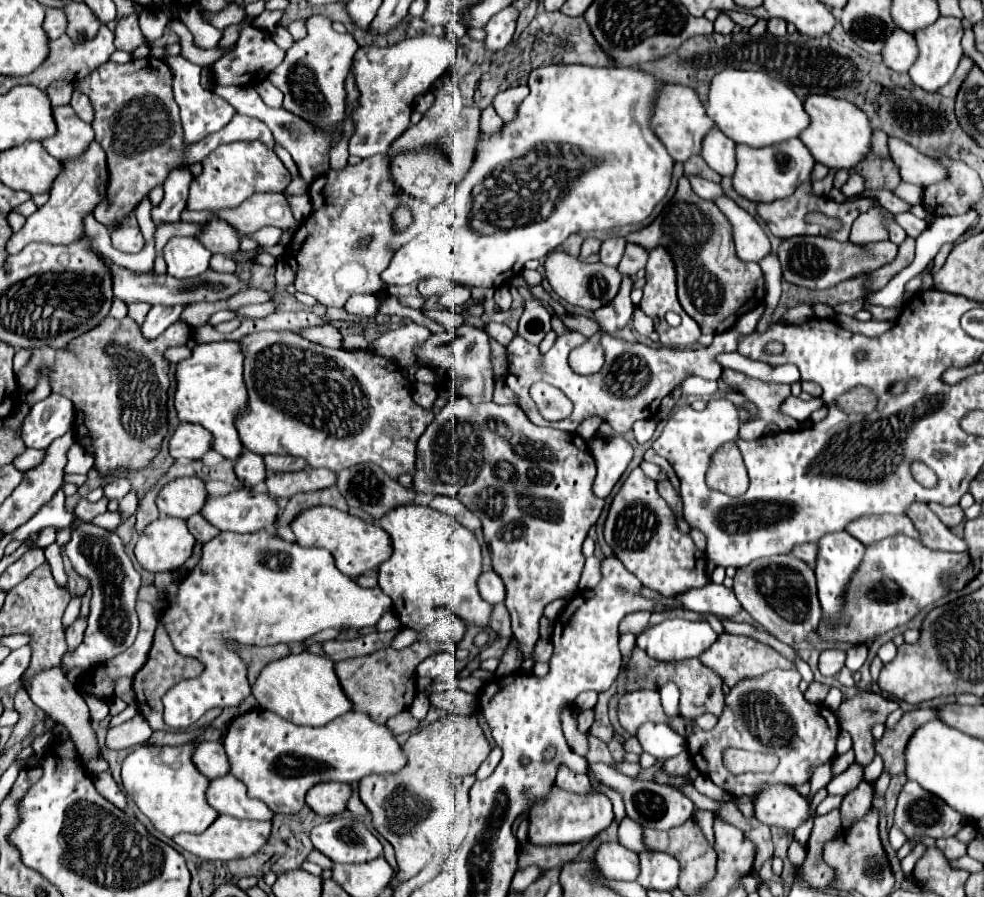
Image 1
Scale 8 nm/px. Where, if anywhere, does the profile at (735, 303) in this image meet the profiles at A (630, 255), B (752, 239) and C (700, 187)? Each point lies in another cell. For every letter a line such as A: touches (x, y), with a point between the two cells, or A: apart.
A: touches (639, 245)
B: touches (732, 235)
C: touches (696, 192)

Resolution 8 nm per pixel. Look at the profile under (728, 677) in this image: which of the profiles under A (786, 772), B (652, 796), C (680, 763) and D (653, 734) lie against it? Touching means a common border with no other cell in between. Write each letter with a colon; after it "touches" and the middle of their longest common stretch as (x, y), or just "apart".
A: touches (761, 674)
B: apart
C: apart
D: apart

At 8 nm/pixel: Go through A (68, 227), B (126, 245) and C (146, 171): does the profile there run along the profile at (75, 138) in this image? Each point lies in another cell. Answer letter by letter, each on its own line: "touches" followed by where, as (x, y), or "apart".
A: touches (81, 156)
B: apart
C: touches (93, 132)

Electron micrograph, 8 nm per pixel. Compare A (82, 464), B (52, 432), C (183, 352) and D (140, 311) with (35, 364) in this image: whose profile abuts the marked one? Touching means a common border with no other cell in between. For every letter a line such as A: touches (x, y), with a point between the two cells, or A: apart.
A: touches (87, 450)
B: touches (72, 404)
C: touches (169, 348)
D: touches (134, 320)

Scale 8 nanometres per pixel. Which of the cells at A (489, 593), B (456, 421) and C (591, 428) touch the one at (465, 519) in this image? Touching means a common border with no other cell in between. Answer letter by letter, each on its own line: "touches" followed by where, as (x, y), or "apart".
A: apart
B: touches (464, 506)
C: apart

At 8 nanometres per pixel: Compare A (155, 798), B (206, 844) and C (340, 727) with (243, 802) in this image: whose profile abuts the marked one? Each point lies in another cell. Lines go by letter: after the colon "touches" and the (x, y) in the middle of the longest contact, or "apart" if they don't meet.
A: touches (208, 801)
B: touches (245, 819)
C: touches (251, 796)

